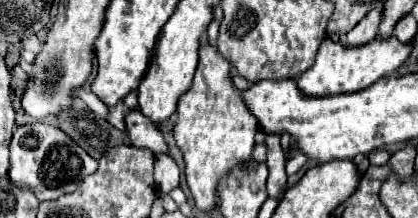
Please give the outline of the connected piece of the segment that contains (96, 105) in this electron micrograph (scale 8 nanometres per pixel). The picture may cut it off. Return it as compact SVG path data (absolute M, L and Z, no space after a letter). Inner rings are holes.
M83 88L81 90L77 90L77 96L83 100L83 102L87 102L87 106L89 106L89 110L91 112L95 112L99 118L107 118L107 114L109 114L109 108L95 96L95 94L91 94L91 92L85 92Z

